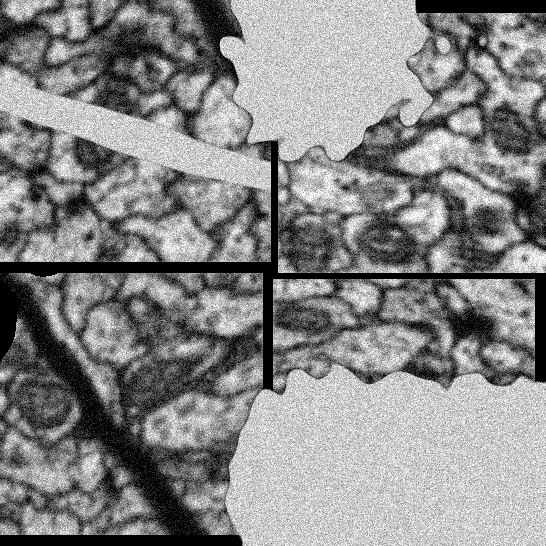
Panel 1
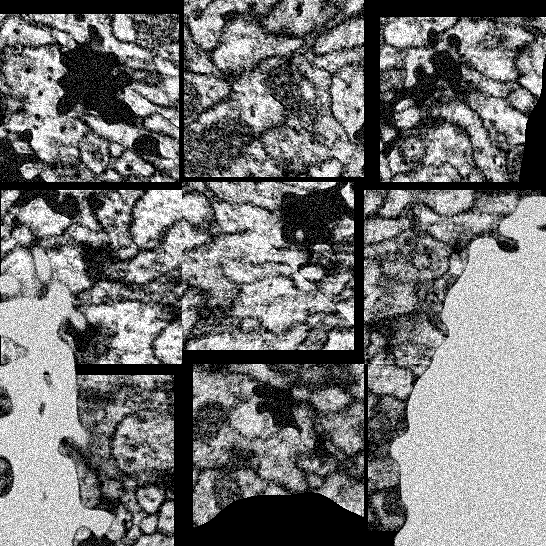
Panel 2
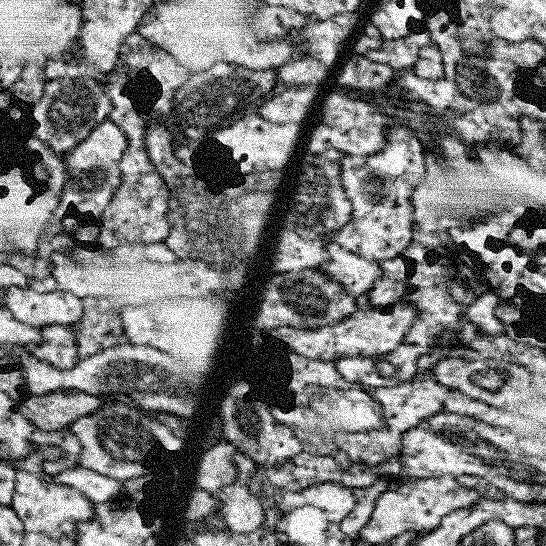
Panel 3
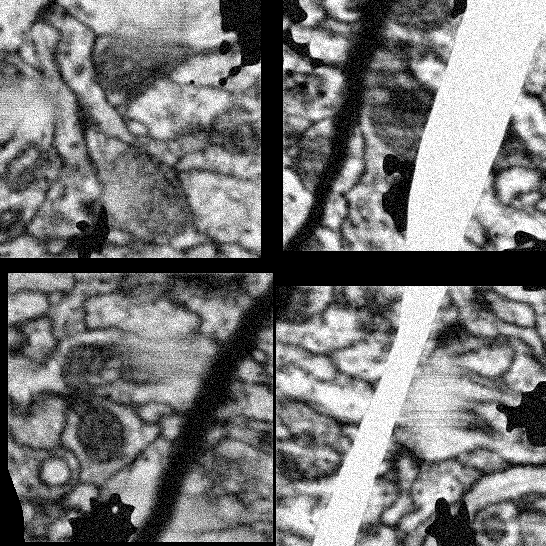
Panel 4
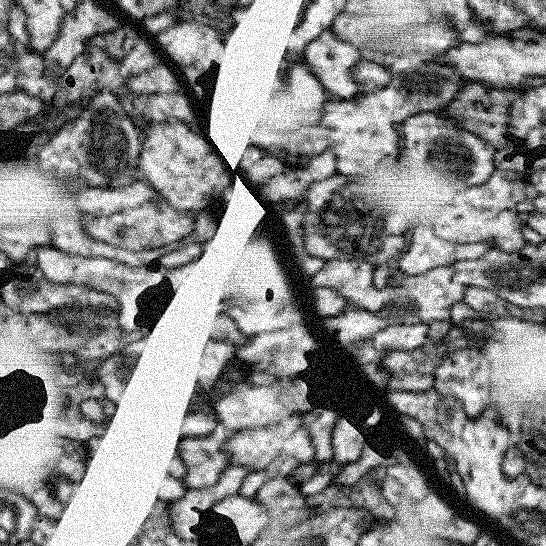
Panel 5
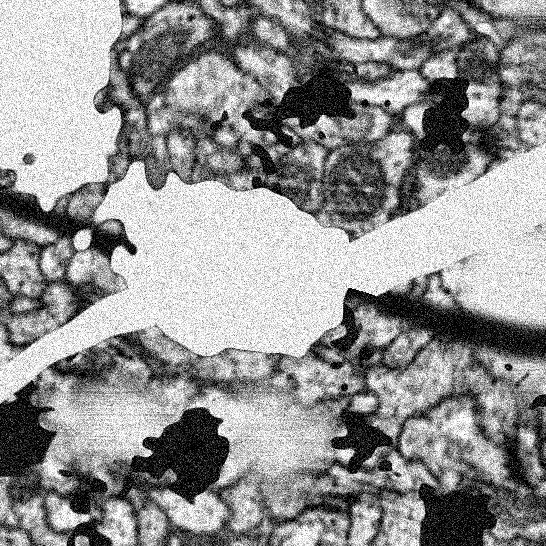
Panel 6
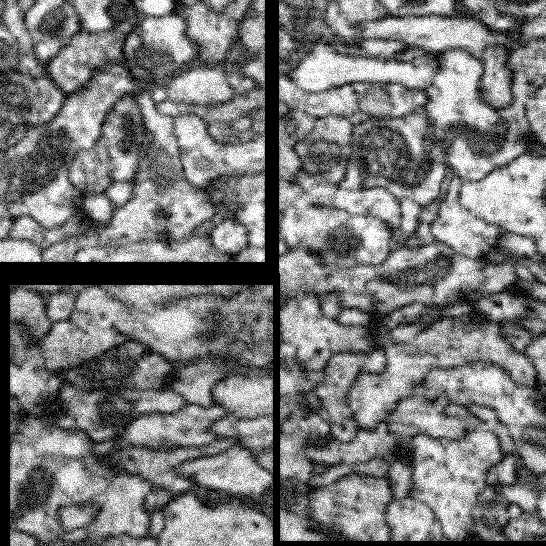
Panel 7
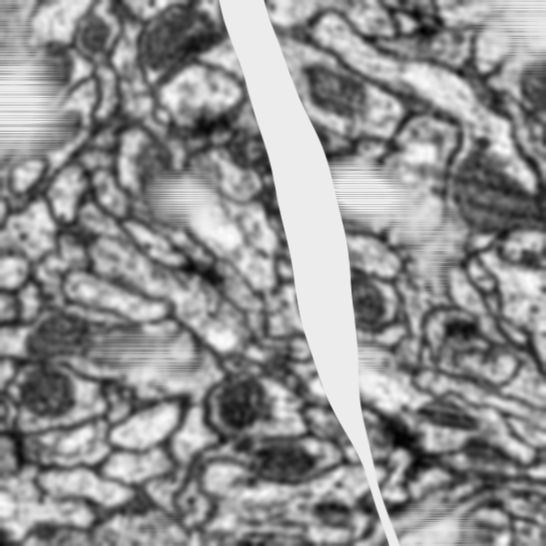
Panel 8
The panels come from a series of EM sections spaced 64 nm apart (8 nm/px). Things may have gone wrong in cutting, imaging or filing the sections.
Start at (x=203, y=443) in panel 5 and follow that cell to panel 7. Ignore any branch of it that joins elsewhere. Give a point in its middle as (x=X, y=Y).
(x=188, y=426)

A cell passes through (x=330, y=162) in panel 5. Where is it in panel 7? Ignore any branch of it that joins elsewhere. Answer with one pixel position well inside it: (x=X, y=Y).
(x=326, y=151)

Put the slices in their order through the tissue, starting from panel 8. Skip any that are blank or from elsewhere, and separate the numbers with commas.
8, 4, 3, 1, 6, 7, 2, 5

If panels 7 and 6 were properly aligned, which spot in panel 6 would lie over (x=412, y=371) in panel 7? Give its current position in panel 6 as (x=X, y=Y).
(x=395, y=409)

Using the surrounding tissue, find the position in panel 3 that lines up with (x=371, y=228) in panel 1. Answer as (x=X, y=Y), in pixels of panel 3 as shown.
(x=364, y=169)

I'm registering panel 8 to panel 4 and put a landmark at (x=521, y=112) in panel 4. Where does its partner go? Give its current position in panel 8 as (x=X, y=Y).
(x=541, y=171)

